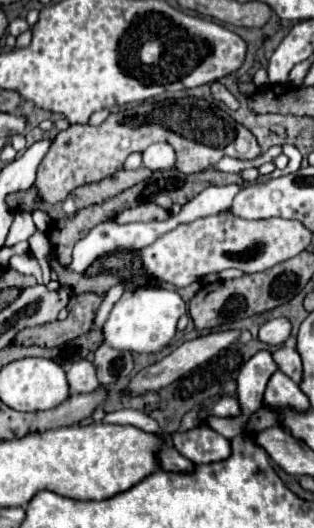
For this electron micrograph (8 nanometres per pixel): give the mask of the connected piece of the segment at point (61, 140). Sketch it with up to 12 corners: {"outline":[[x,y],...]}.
{"outline":[[170,99],[60,131],[38,165],[48,203],[174,147],[186,175],[256,137],[216,103]]}

